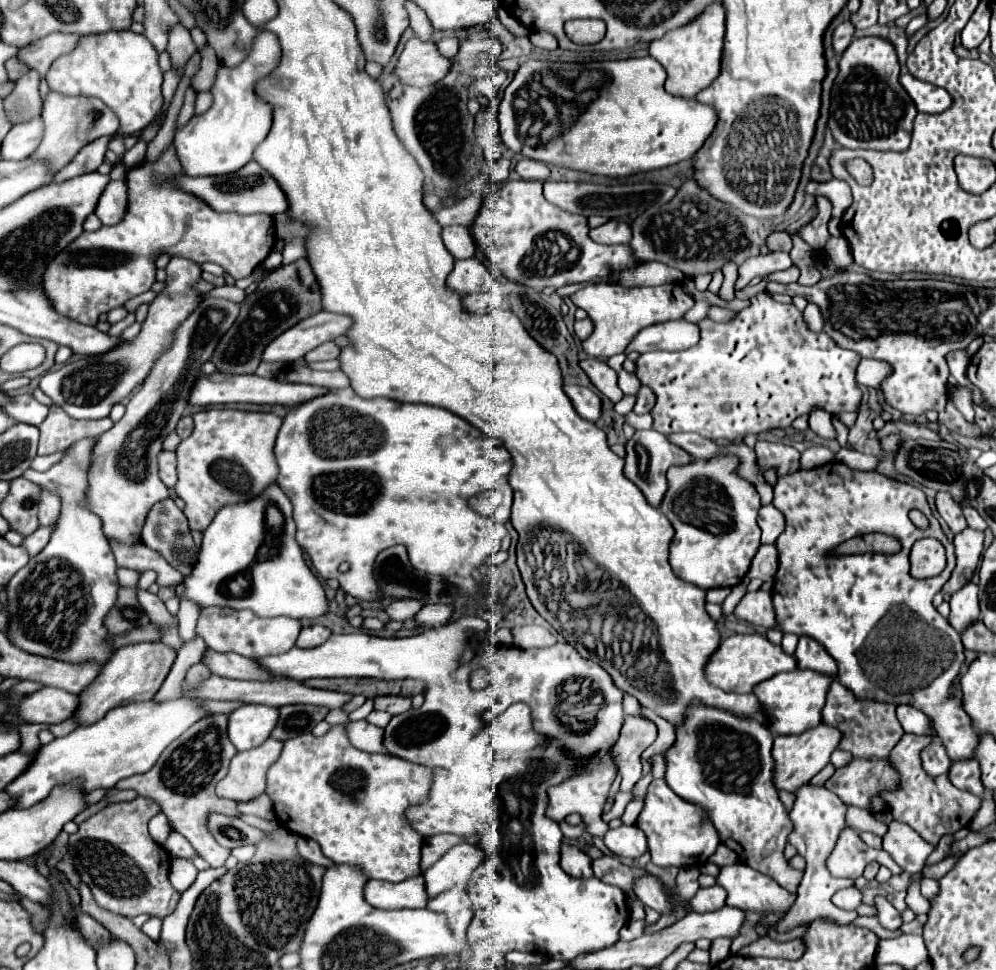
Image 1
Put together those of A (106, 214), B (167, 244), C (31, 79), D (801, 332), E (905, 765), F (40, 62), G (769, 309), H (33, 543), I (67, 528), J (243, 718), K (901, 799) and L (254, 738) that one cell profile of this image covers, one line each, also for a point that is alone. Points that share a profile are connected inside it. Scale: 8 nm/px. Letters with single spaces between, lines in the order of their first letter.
A
B
C
D G
E K
F
H
I
J L

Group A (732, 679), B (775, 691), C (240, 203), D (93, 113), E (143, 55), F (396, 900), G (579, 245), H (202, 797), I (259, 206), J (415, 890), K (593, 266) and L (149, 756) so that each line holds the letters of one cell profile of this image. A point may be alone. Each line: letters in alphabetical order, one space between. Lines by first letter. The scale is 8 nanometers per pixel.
A
B
C I
D
E
F J
G K
H
L

